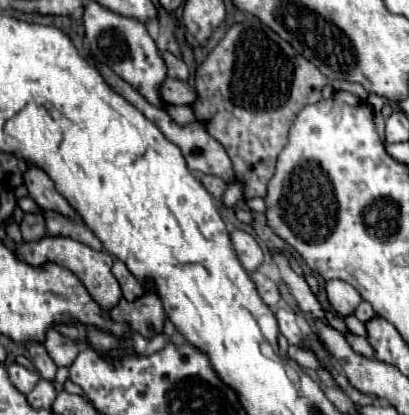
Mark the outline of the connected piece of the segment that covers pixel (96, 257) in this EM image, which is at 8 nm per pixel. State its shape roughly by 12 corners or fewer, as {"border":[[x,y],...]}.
{"border":[[70,237],[24,243],[18,257],[32,267],[58,263],[110,311],[122,289],[112,257]]}

